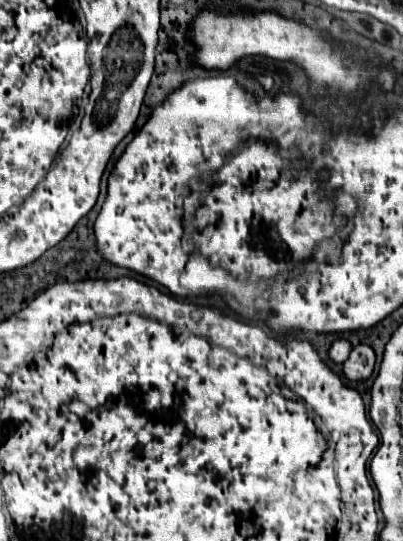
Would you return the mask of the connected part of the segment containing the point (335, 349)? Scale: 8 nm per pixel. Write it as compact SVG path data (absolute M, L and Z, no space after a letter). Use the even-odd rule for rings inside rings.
M335 340L329 348L329 360L335 364L341 364L349 358L349 352L351 352L351 344L347 340Z

